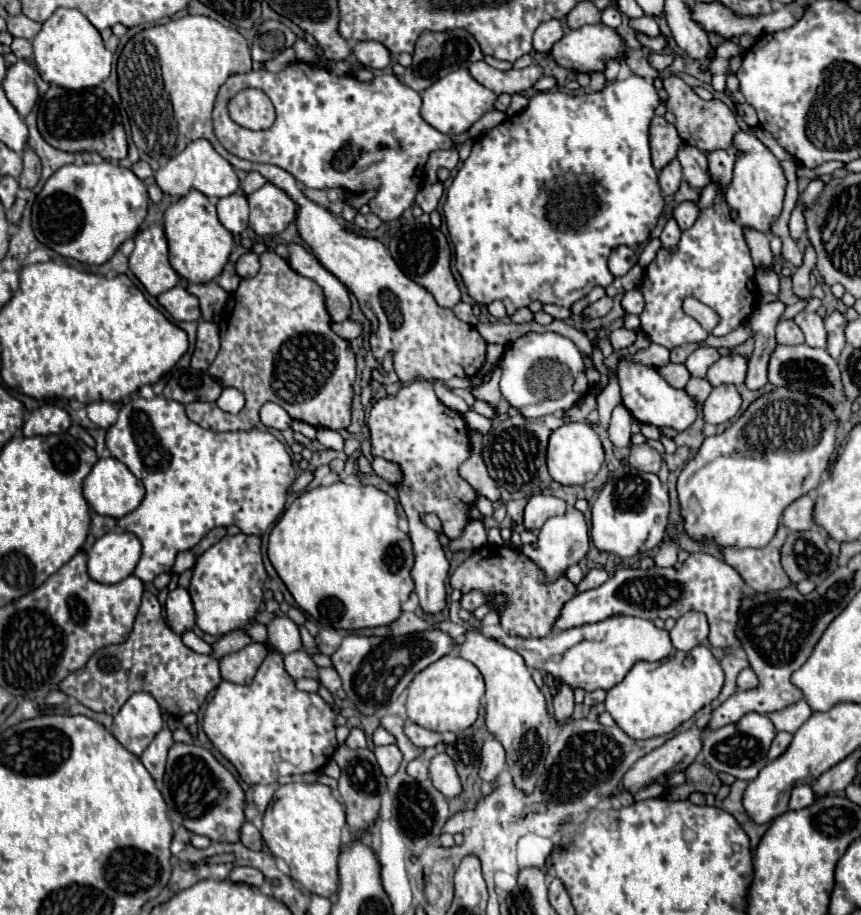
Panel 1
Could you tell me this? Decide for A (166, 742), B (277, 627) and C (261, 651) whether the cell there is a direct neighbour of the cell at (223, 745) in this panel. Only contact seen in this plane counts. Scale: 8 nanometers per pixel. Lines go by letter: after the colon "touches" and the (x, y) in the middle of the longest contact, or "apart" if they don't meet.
A: apart
B: touches (277, 649)
C: touches (254, 674)

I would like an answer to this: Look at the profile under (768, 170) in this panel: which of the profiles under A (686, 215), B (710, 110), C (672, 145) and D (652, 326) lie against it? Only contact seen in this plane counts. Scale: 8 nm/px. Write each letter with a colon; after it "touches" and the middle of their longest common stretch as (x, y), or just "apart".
A: apart
B: touches (732, 137)
C: apart
D: touches (726, 201)

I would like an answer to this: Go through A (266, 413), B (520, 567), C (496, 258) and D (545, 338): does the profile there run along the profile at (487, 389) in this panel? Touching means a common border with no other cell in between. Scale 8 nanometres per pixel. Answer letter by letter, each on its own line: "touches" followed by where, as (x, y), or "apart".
A: apart
B: apart
C: apart
D: touches (500, 380)

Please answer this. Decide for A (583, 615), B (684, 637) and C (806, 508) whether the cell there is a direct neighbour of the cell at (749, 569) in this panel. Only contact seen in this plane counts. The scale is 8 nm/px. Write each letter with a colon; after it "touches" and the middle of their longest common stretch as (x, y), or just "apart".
A: touches (736, 571)
B: apart
C: touches (784, 525)

